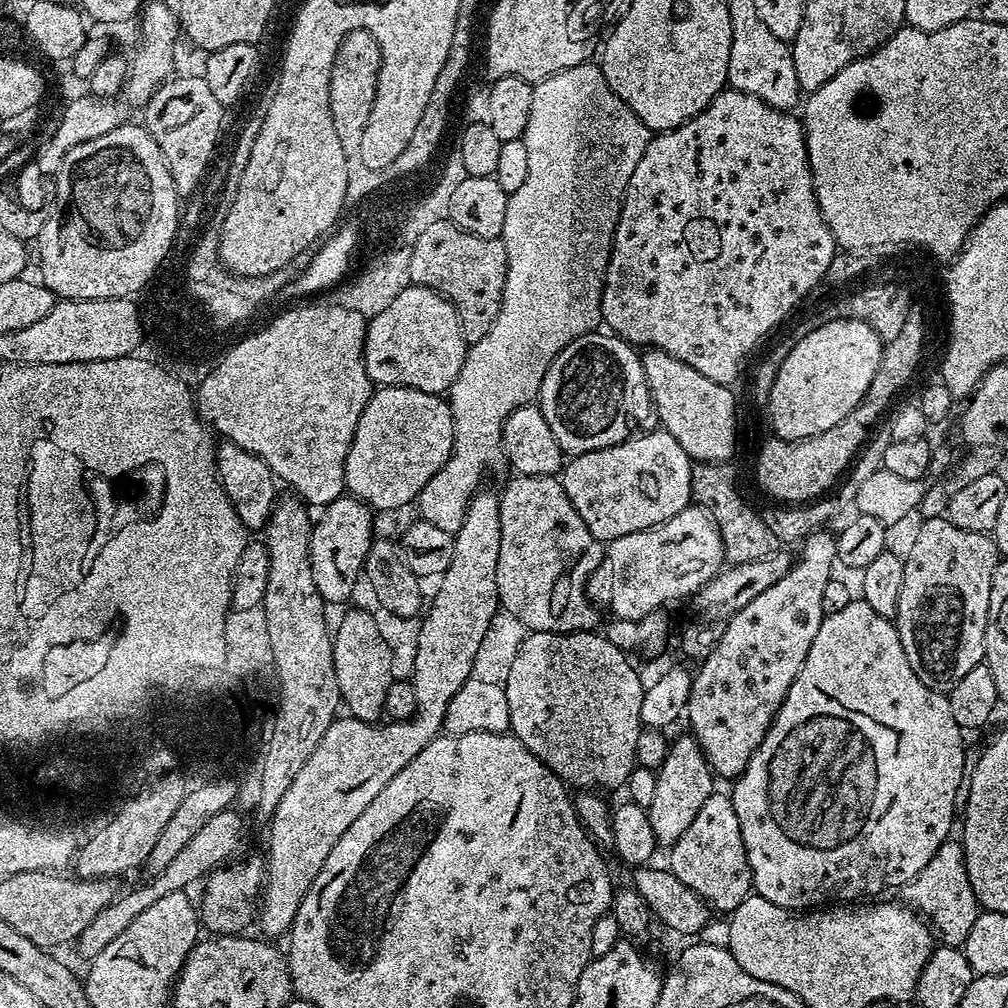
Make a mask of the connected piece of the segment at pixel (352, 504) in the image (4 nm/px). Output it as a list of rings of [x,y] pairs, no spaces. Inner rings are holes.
[[[351,494],[339,496],[334,502],[323,505],[321,512],[324,513],[318,518],[315,517],[312,526],[308,553],[316,592],[324,599],[325,605],[332,606],[350,599],[356,588],[356,579],[361,579],[364,557],[368,555],[368,548],[374,539],[374,512]]]

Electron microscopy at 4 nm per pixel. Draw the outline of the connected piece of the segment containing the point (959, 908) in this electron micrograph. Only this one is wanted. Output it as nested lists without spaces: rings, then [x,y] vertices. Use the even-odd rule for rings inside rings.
[[[948,839],[930,858],[930,862],[907,885],[906,893],[912,901],[911,907],[925,917],[937,933],[944,935],[943,943],[948,946],[963,945],[970,926],[974,926],[978,915],[976,895],[970,886],[970,878],[964,865],[964,845],[955,839]],[[940,931],[940,932],[939,932]]]

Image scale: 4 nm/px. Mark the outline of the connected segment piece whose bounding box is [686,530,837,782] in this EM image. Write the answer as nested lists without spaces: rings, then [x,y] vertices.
[[[821,530],[812,533],[803,541],[804,548],[798,552],[798,563],[792,571],[787,572],[770,590],[762,590],[754,602],[746,602],[742,610],[733,612],[724,625],[722,638],[711,648],[711,652],[703,657],[704,665],[695,669],[692,678],[692,689],[686,709],[686,721],[690,727],[690,735],[698,742],[706,762],[717,777],[725,776],[728,782],[735,781],[746,770],[746,762],[758,750],[762,738],[766,738],[766,730],[770,730],[772,719],[778,714],[794,678],[798,678],[798,670],[802,670],[802,662],[806,662],[806,654],[810,654],[810,646],[818,634],[818,626],[822,626],[825,614],[822,610],[822,593],[826,582],[833,579],[832,564],[837,563],[836,541],[833,533]]]

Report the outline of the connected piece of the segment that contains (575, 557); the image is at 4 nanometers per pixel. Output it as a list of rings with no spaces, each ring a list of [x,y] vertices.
[[[517,476],[511,477],[512,481],[505,486],[504,492],[499,493],[500,497],[500,545],[498,546],[498,562],[496,563],[496,589],[500,595],[500,608],[503,611],[514,614],[518,622],[524,624],[525,629],[533,632],[591,632],[597,626],[600,616],[596,613],[597,605],[589,600],[585,592],[585,584],[588,581],[589,573],[592,573],[599,566],[600,561],[604,559],[606,551],[605,545],[590,534],[586,522],[574,510],[570,498],[566,494],[564,485],[560,483],[556,476]]]

